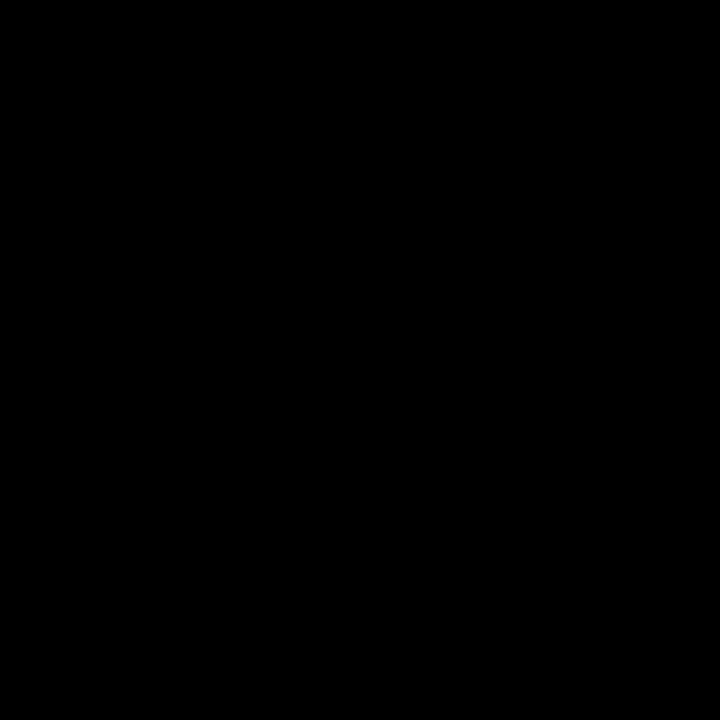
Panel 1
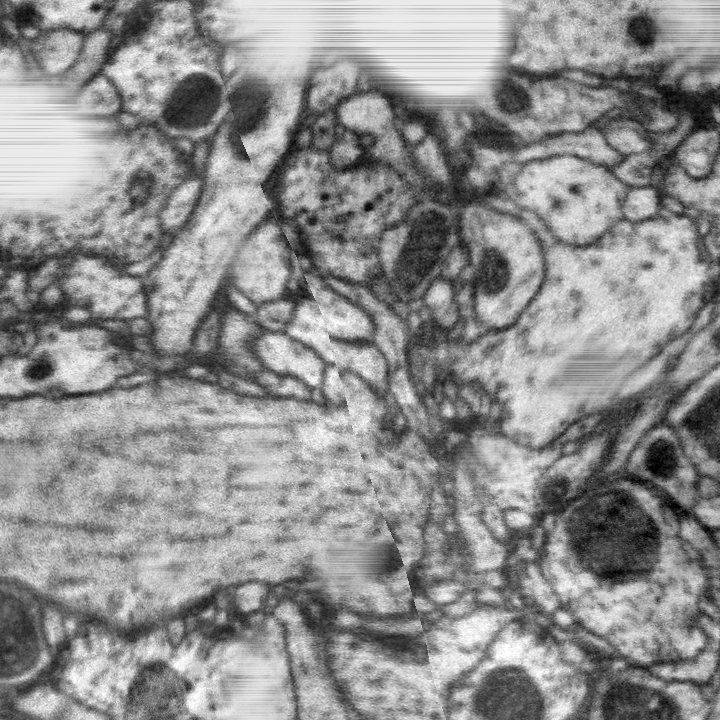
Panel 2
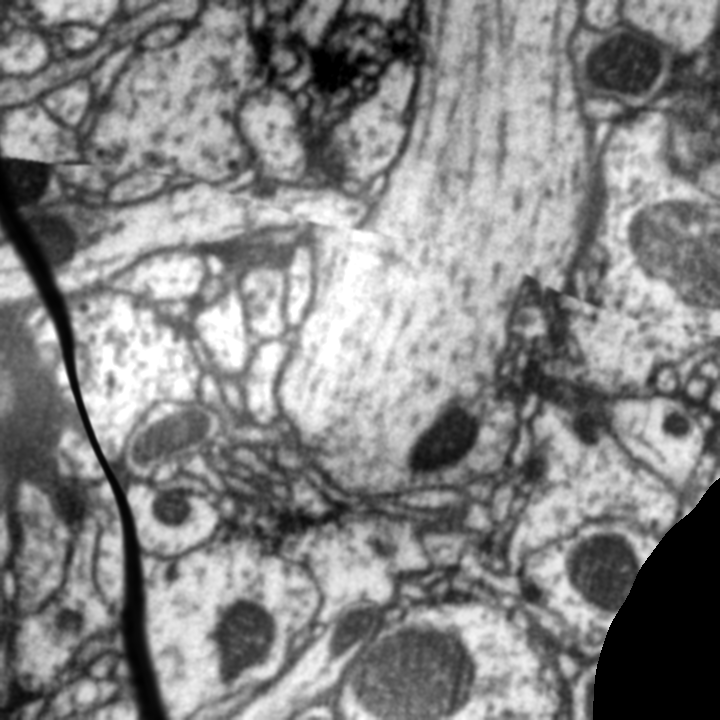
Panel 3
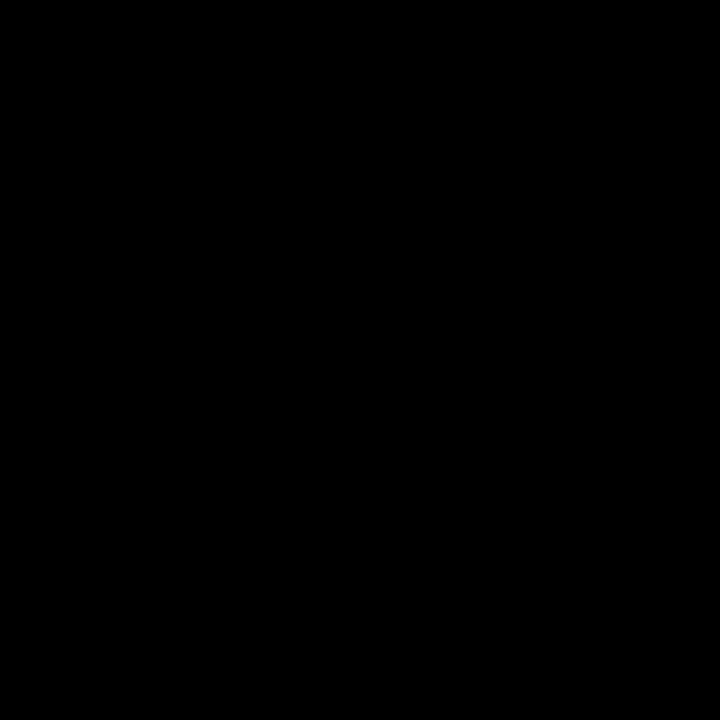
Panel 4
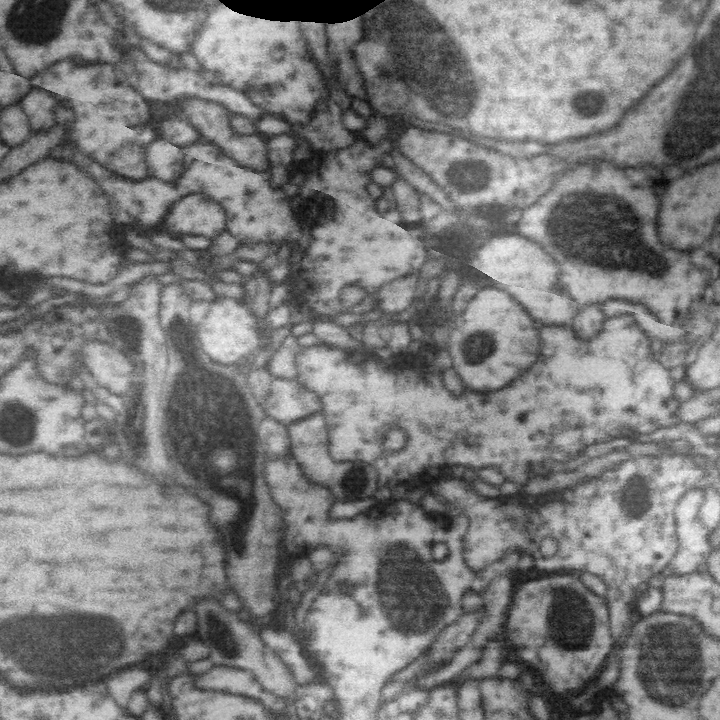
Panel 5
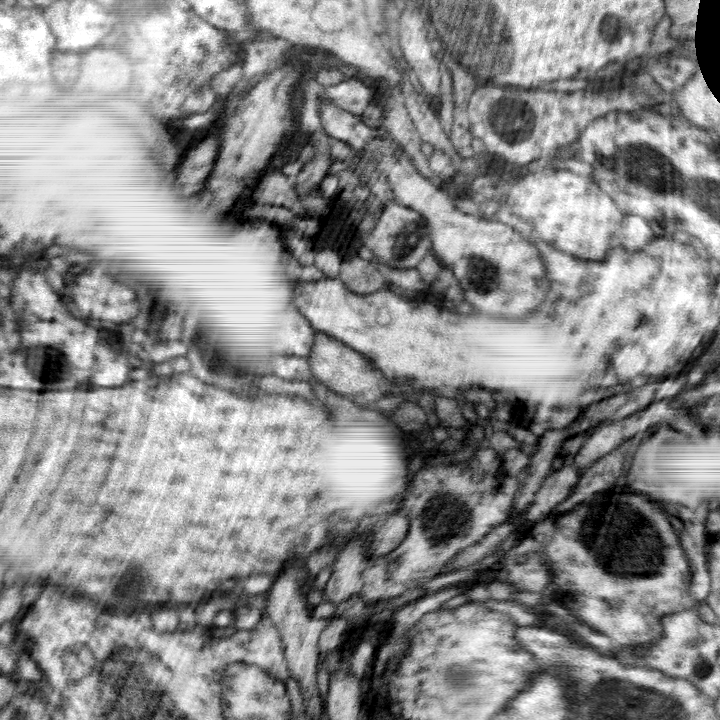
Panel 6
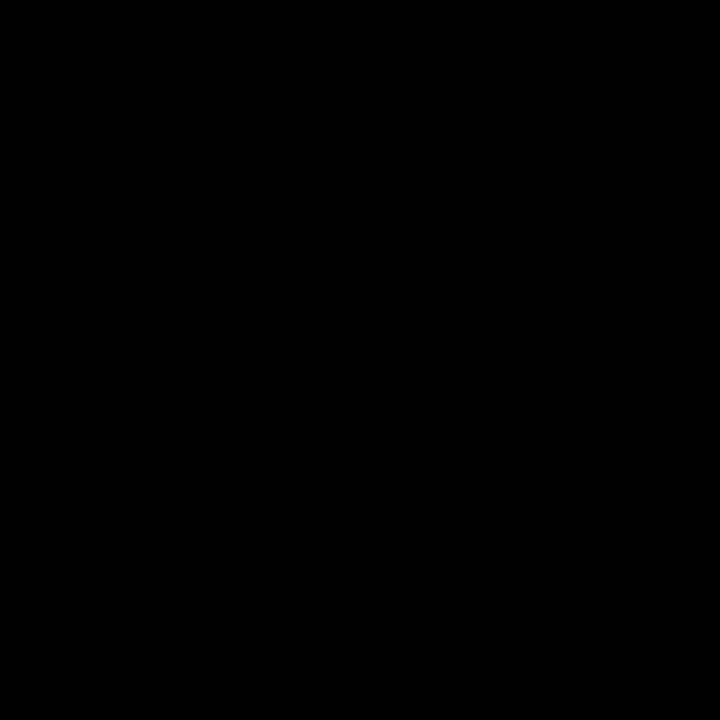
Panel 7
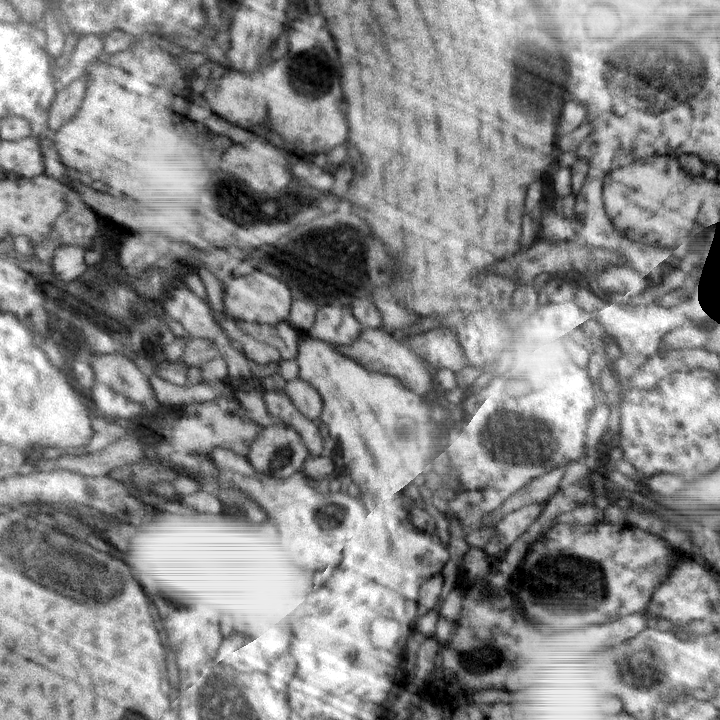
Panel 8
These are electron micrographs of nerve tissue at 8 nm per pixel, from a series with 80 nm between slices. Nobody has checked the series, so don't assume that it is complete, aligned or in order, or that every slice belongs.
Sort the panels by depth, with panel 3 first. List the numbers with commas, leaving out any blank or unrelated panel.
3, 2, 6, 8, 5

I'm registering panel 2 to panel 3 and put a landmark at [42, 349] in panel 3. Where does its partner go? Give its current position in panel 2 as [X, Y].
[360, 71]

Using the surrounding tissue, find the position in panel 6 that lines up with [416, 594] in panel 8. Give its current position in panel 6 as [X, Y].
[591, 402]

